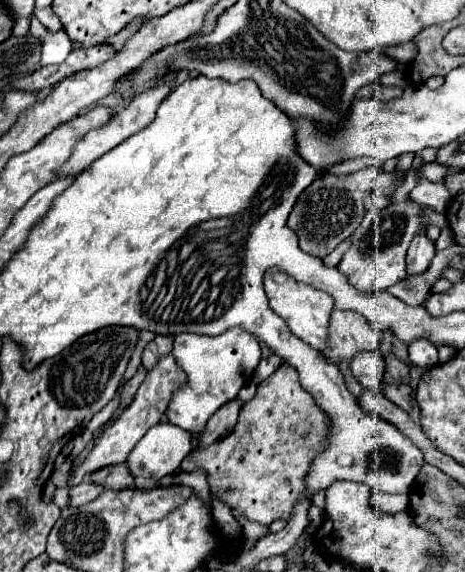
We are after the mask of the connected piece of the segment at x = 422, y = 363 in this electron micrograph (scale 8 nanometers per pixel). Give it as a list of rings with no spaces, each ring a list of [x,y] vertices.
[[[425,337],[415,339],[409,343],[409,359],[417,367],[433,367],[437,365],[437,345]]]

